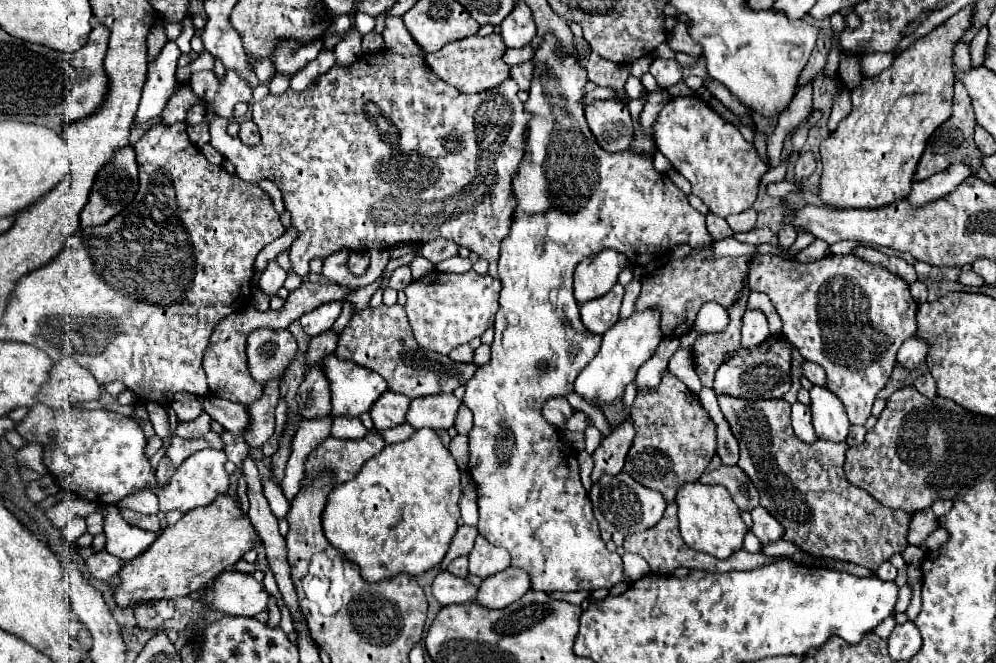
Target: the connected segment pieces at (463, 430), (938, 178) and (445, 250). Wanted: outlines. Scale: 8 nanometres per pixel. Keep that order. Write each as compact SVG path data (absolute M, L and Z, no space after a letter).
M462 404L458 410L454 427L459 434L464 435L467 435L473 427L472 412L464 404Z
M955 164L949 170L933 174L931 178L927 178L923 182L913 182L913 192L907 196L907 202L911 206L919 208L933 200L939 200L939 198L947 196L949 192L953 192L969 174L971 174L971 170L965 164Z
M435 240L435 242L423 244L423 246L419 248L419 254L421 254L423 258L427 258L431 264L439 264L439 262L443 262L443 260L447 260L447 258L457 256L457 250L459 250L459 246L455 246L455 244L449 242L449 240Z

